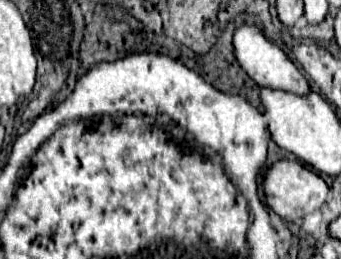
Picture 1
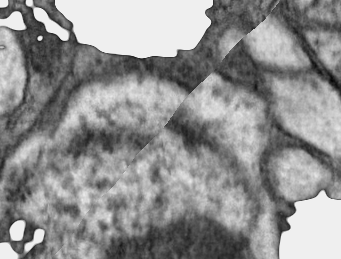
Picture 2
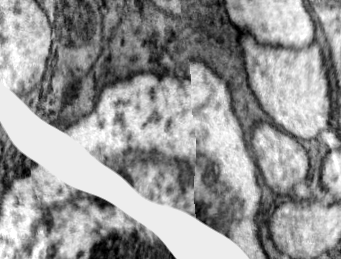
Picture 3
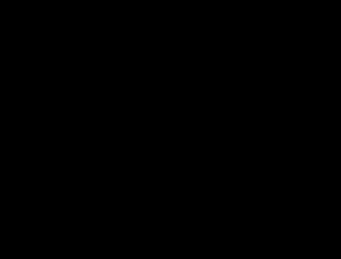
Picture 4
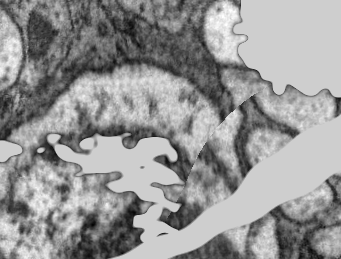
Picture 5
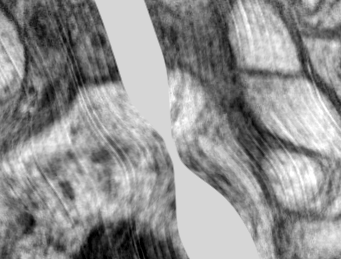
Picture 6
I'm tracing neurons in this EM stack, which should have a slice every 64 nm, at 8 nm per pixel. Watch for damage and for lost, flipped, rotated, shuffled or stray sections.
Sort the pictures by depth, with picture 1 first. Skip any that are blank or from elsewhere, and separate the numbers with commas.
1, 2, 5, 6, 3

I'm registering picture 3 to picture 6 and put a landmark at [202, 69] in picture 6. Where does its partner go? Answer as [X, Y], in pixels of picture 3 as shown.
[207, 47]

